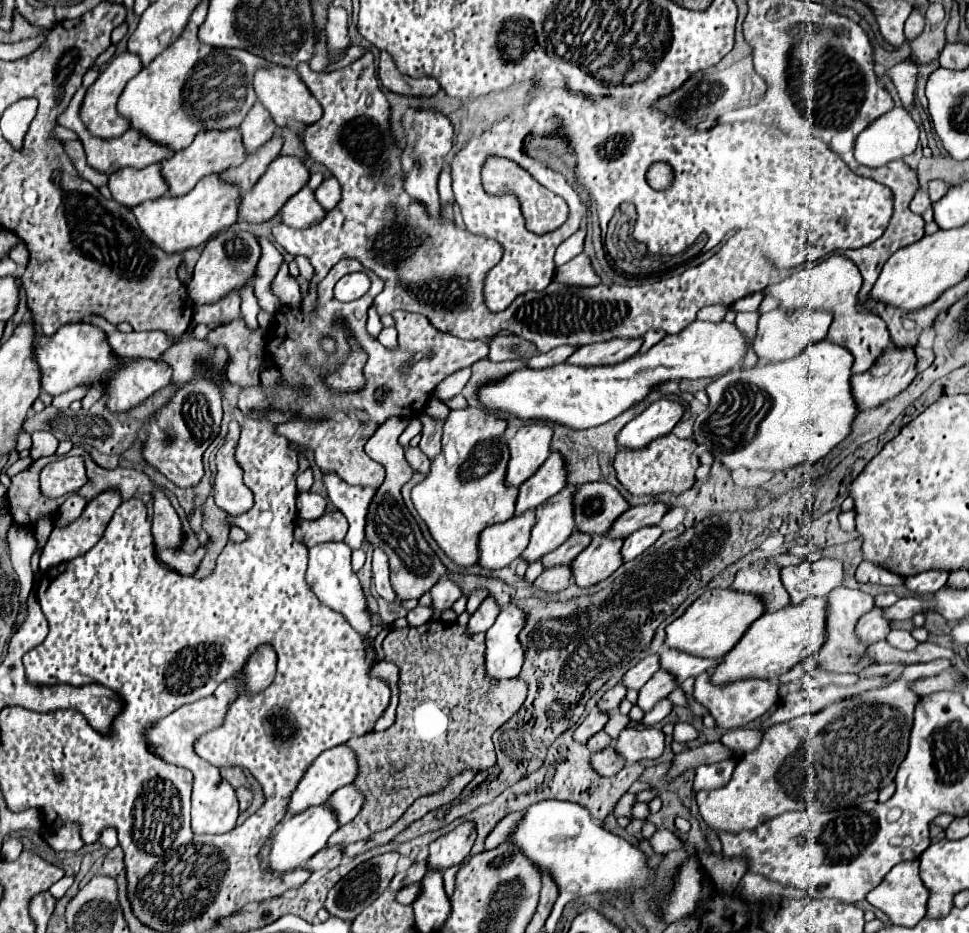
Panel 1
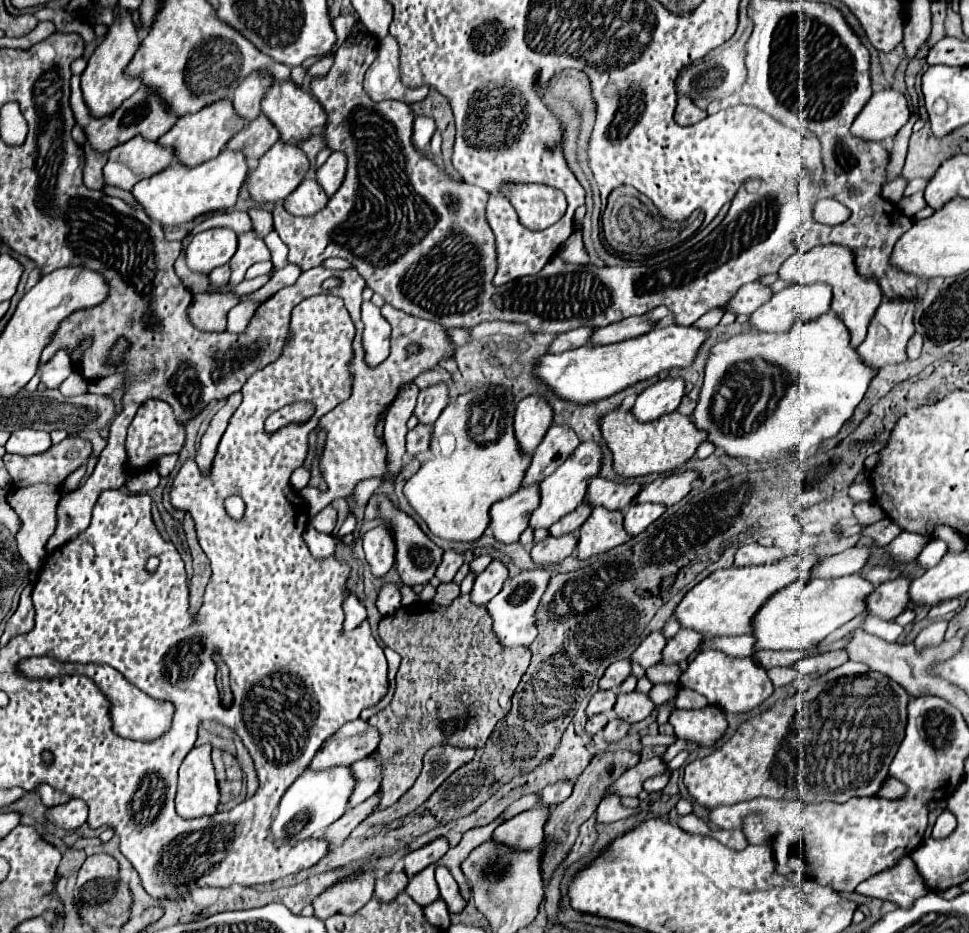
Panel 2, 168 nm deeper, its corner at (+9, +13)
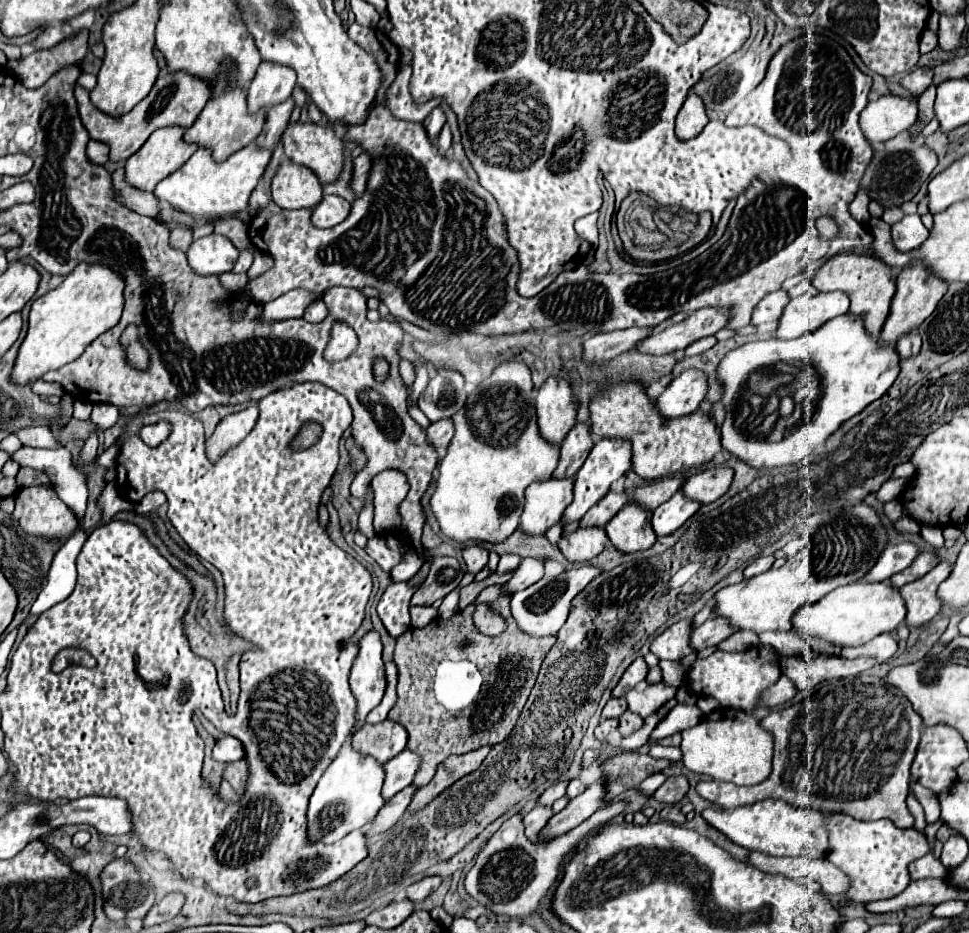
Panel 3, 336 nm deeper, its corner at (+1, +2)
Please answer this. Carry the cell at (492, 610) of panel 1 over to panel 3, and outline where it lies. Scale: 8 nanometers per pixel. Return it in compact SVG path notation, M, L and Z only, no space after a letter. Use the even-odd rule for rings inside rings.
M522 559L520 565L512 571L512 577L500 587L502 595L512 597L514 593L530 587L544 575L544 563L538 559Z

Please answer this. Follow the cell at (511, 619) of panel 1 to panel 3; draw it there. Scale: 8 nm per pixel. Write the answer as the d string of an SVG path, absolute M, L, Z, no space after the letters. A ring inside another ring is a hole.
M584 565L578 569L564 571L556 577L542 577L542 581L536 581L526 591L518 591L512 595L510 601L510 613L516 621L516 625L522 629L522 633L530 633L532 637L546 637L556 635L558 629L564 625L566 615L570 611L570 601L600 573L600 569Z

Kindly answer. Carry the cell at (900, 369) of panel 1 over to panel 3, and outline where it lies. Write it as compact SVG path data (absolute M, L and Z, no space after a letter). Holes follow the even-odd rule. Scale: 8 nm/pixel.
M914 263L910 267L906 267L898 279L896 279L896 295L892 299L892 311L882 327L882 333L878 337L878 343L882 347L896 347L896 343L900 341L900 337L908 335L910 331L918 329L922 325L922 321L926 317L930 317L938 305L938 301L942 299L942 295L946 293L946 283L934 275L928 275L922 263Z

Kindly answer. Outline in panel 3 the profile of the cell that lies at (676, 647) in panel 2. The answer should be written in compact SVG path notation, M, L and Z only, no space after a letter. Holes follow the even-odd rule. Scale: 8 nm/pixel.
M710 617L698 629L692 631L692 635L690 635L690 647L698 653L698 651L702 651L706 647L718 645L720 641L724 641L732 633L734 633L734 629L728 625L728 621L724 621L720 617Z

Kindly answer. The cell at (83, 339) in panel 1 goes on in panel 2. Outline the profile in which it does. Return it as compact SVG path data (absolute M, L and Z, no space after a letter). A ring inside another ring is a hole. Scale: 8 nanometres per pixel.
M56 354L48 364L42 364L40 376L48 388L60 388L60 384L72 374L70 358L66 354Z

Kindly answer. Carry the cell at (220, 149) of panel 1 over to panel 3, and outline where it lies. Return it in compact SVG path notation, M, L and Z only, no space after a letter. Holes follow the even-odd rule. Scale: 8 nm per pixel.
M232 89L232 91L226 91L224 95L206 103L202 113L194 121L194 125L184 133L184 141L210 149L214 161L220 163L220 161L226 161L232 153L236 153L236 151L244 149L246 145L254 143L254 139L262 131L264 119L266 119L266 113L262 113L262 111L258 111L254 115L246 111L246 91Z

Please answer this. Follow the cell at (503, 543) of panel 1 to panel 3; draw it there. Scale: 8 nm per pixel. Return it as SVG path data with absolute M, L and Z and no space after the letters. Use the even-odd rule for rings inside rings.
M546 479L526 489L520 531L526 535L544 535L560 521L562 511L572 501L572 479Z

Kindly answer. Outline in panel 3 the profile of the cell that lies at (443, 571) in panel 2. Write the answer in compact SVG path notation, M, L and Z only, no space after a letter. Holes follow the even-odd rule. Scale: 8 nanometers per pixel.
M466 547L464 551L464 563L466 563L466 573L476 575L478 571L482 571L486 567L488 561L488 551L482 547Z

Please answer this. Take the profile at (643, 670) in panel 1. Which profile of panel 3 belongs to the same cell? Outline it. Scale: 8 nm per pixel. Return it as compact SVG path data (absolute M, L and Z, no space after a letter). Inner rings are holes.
M678 621L674 625L670 625L662 635L658 635L652 645L650 651L658 657L658 659L666 659L666 661L680 661L682 657L690 655L692 649L688 645L690 639L690 621Z

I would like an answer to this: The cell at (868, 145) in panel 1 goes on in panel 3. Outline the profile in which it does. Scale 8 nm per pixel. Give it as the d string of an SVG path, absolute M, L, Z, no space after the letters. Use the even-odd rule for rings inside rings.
M882 95L876 101L870 101L866 109L860 113L860 127L870 143L886 143L898 133L908 131L916 123L916 119L918 119L918 105L914 99L900 95Z

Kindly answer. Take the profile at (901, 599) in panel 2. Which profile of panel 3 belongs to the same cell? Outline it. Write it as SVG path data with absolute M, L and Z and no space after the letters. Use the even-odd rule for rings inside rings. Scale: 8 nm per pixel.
M946 561L938 563L924 577L900 587L902 599L906 601L906 609L908 609L904 625L920 627L920 625L928 623L940 611L940 601L936 597L936 589L950 575L950 569L952 569L950 563L946 563Z

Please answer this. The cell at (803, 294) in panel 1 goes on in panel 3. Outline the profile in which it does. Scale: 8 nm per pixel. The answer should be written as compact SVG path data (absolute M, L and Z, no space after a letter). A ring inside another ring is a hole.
M842 253L842 255L828 259L820 269L816 269L812 283L814 283L816 291L840 289L840 291L848 293L848 297L850 297L850 311L848 313L862 317L864 329L870 337L876 339L880 335L880 329L890 313L890 301L892 301L894 291L896 291L894 271L886 263L882 263L870 255Z

